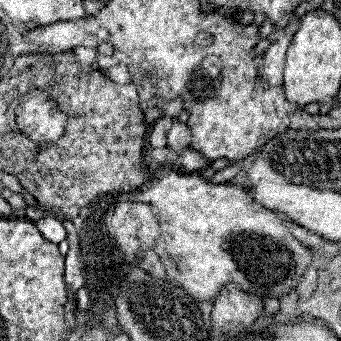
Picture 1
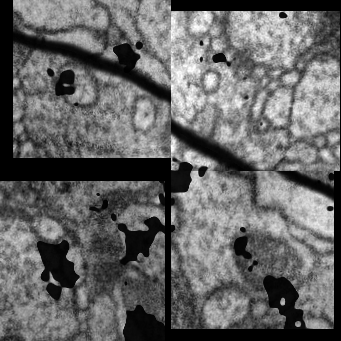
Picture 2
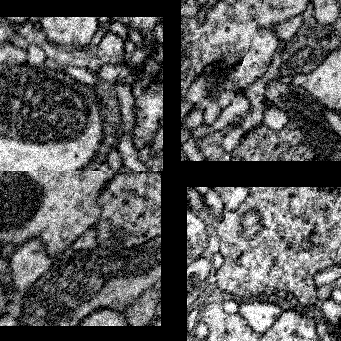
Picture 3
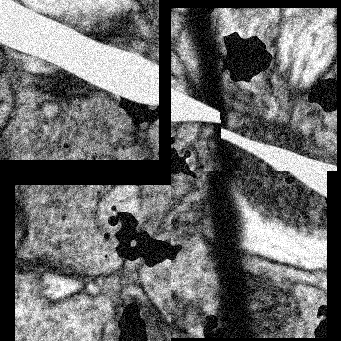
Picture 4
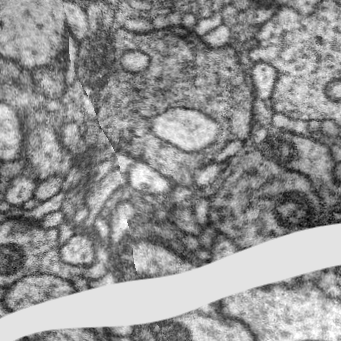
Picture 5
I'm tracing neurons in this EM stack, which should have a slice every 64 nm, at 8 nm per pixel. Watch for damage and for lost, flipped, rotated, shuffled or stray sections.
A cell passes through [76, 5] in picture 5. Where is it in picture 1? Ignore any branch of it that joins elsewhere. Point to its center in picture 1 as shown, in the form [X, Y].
[163, 31]

